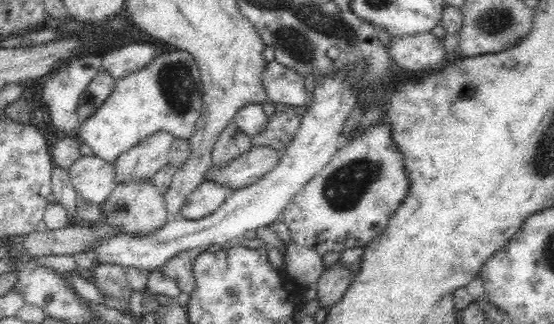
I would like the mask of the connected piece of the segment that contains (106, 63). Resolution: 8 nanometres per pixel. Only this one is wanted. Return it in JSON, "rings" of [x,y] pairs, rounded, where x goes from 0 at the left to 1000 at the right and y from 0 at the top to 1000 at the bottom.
{"rings":[[[236,133],[195,160],[184,176],[182,207],[200,238],[218,244],[262,207],[287,160],[289,148],[269,133]]]}

